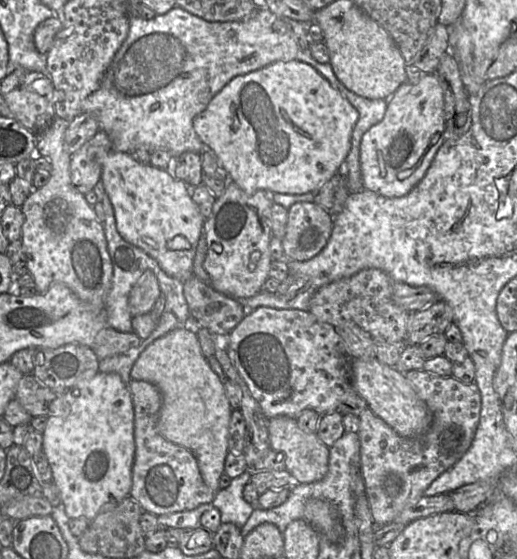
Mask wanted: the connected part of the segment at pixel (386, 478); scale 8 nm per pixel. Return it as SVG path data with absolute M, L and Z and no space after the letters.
M423 369L410 370L404 375L431 414L431 424L423 435L412 438L399 435L369 407L358 416L357 434L360 440L361 473L372 519L376 526L389 524L403 509L413 506L423 496L431 482L452 467L467 452L479 423L481 396L475 382L464 384L453 376L439 376Z

